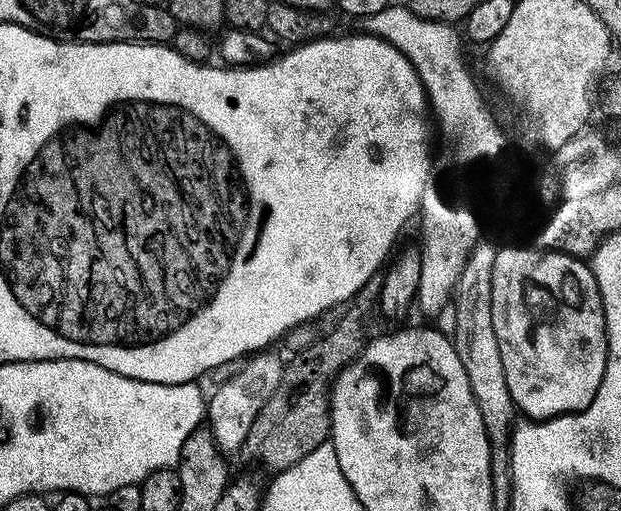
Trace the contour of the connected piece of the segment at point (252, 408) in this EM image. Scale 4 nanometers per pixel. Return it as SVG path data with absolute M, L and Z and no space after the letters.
M273 349L250 354L241 365L241 372L234 379L227 380L218 389L217 395L210 394L207 399L207 421L208 424L211 423L209 425L217 446L225 453L246 446L249 434L256 424L257 415L281 386L283 359L281 363L280 357L273 352Z

